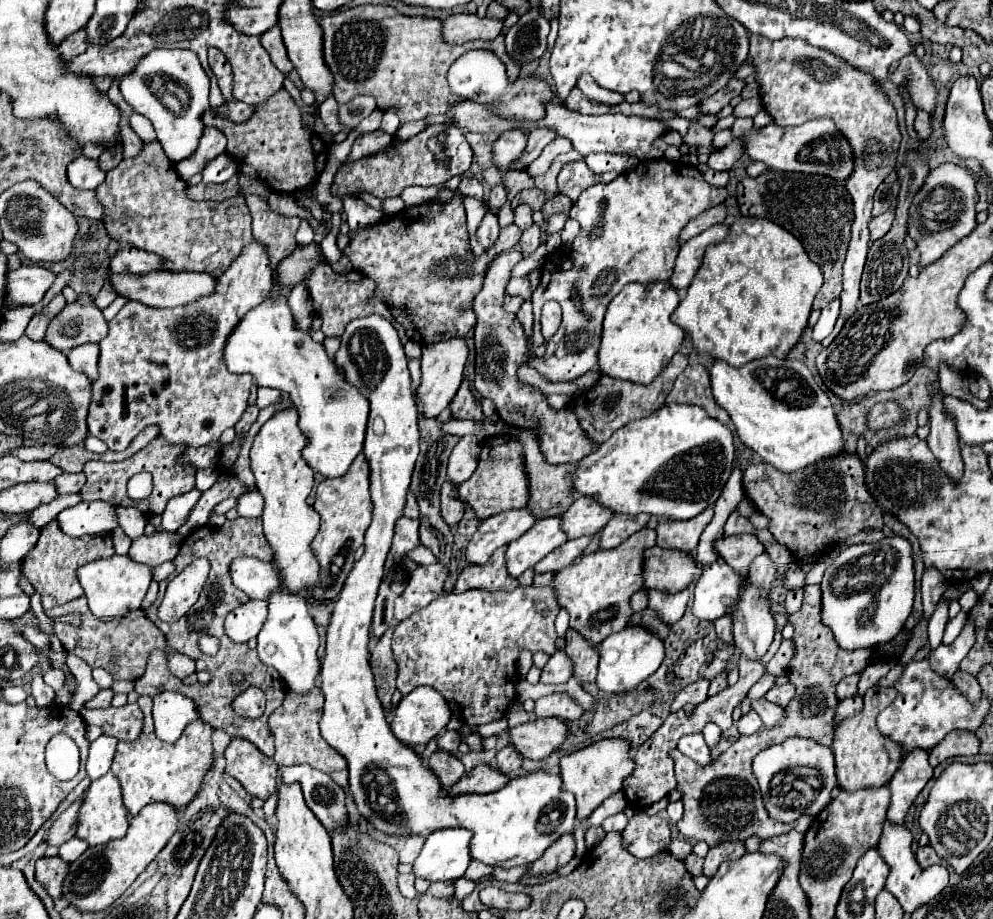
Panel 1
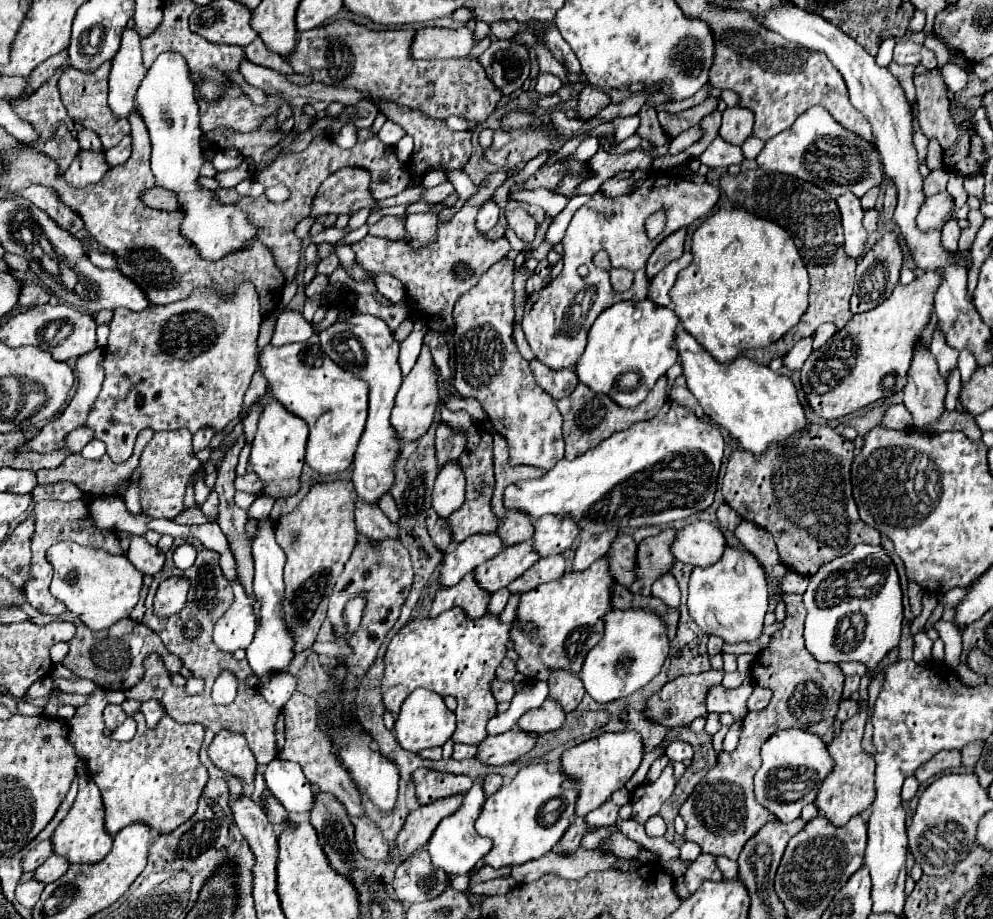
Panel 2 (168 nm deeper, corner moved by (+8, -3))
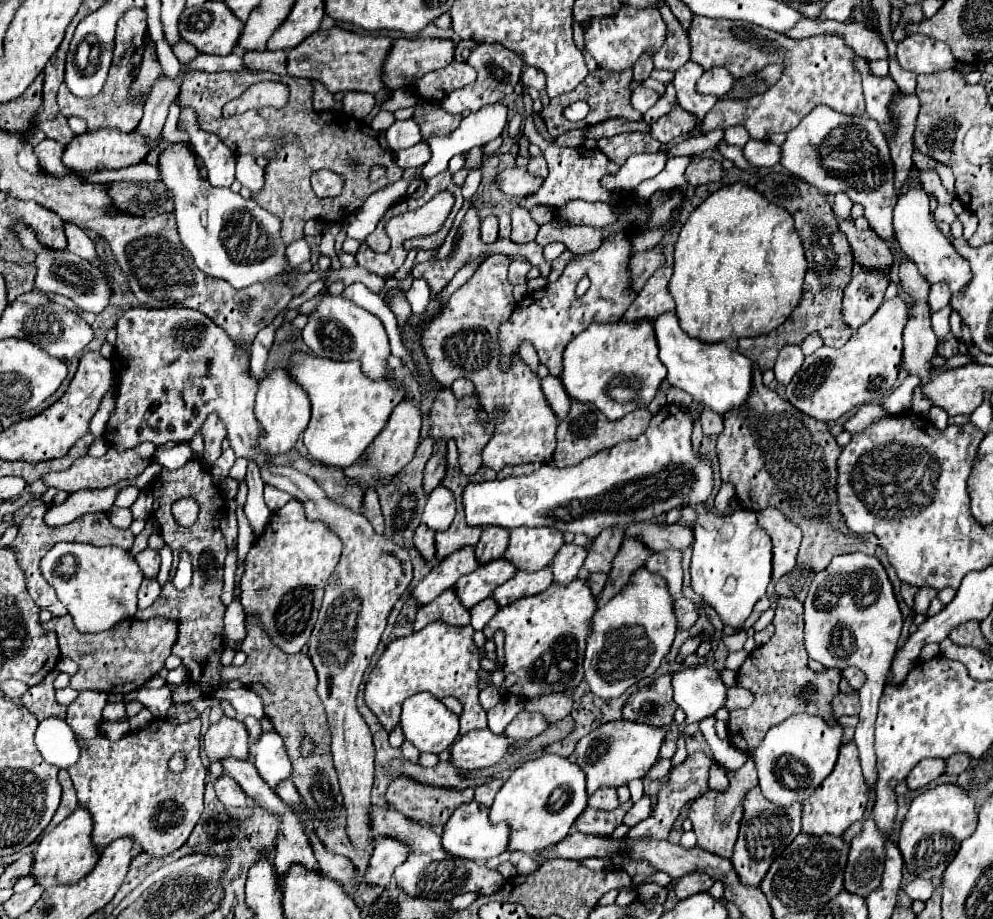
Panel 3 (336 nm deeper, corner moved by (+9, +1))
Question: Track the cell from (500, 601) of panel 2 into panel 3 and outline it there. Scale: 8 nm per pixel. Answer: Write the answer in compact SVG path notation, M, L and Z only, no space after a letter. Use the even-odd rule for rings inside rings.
M493 596L481 600L479 604L475 604L475 606L471 608L471 626L473 626L475 630L483 630L485 624L497 614L497 610L499 610L499 604L495 602Z

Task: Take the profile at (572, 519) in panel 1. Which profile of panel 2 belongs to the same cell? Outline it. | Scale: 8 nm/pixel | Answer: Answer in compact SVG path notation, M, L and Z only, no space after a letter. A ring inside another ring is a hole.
M552 514L534 520L532 526L532 550L538 552L542 558L566 552L580 534L580 528L574 524L574 520L558 518Z

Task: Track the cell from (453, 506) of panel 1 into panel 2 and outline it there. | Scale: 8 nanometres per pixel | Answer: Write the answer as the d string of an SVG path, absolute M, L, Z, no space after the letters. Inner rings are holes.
M432 508L428 510L428 516L426 516L426 528L428 528L428 534L430 534L432 542L436 544L436 548L440 548L440 552L444 552L450 544L448 524L446 524L446 520L438 518Z

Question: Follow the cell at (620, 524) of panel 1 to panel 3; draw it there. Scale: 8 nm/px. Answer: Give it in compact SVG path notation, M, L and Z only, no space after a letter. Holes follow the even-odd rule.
M565 544L559 554L553 560L553 576L555 582L569 584L573 578L579 576L579 570L585 562L589 548L587 546L577 546L577 544Z

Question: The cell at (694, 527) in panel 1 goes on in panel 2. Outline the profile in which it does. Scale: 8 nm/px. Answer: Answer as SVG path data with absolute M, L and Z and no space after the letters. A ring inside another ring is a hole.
M666 528L658 536L644 538L638 544L636 552L636 580L628 588L632 594L650 596L652 582L672 568L674 556L670 552L670 544L676 536L676 530Z

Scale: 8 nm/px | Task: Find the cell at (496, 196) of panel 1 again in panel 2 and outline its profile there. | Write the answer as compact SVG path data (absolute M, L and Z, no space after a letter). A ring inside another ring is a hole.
M490 200L488 204L484 204L484 206L480 208L478 220L476 220L478 230L480 230L482 234L486 234L488 230L492 230L492 228L496 226L496 222L498 222L498 214L500 214L500 208L496 206L496 202Z

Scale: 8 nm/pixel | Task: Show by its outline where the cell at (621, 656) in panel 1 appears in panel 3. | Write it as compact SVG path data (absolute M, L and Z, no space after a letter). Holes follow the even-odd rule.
M639 568L629 584L611 598L605 606L597 608L593 616L593 636L587 640L585 650L585 682L591 692L603 700L621 696L629 686L651 676L661 660L669 654L677 632L673 598L661 576Z

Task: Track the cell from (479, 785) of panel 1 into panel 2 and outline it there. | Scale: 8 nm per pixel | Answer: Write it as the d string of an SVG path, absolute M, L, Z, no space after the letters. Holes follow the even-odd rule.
M456 794L452 798L444 798L444 800L436 800L432 804L420 806L418 810L410 812L406 816L406 822L400 830L400 834L396 836L396 862L404 862L406 858L410 858L418 848L422 848L424 844L428 844L428 840L432 838L432 832L436 830L436 826L440 824L442 818L454 814L462 804L462 794Z

